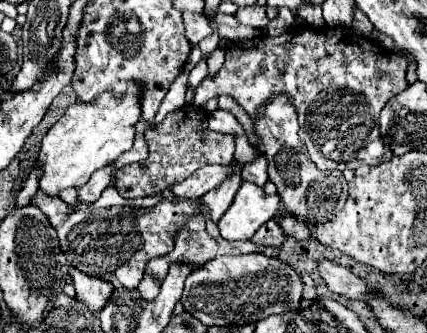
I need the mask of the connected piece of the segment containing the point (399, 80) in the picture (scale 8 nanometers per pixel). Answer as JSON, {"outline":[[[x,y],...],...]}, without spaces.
{"outline":[[[293,29],[285,31],[277,37],[271,35],[257,35],[251,41],[231,43],[225,51],[225,63],[217,77],[205,79],[195,89],[193,103],[197,107],[203,107],[211,97],[219,95],[231,95],[251,117],[255,117],[257,109],[275,93],[287,93],[299,113],[299,137],[305,143],[307,151],[313,155],[313,163],[317,169],[357,169],[359,165],[381,165],[393,157],[391,147],[385,145],[379,133],[379,113],[385,107],[385,103],[395,97],[397,93],[405,91],[409,87],[405,79],[409,59],[403,55],[397,55],[383,45],[377,47],[377,43],[369,37],[357,35],[351,29]]]}

